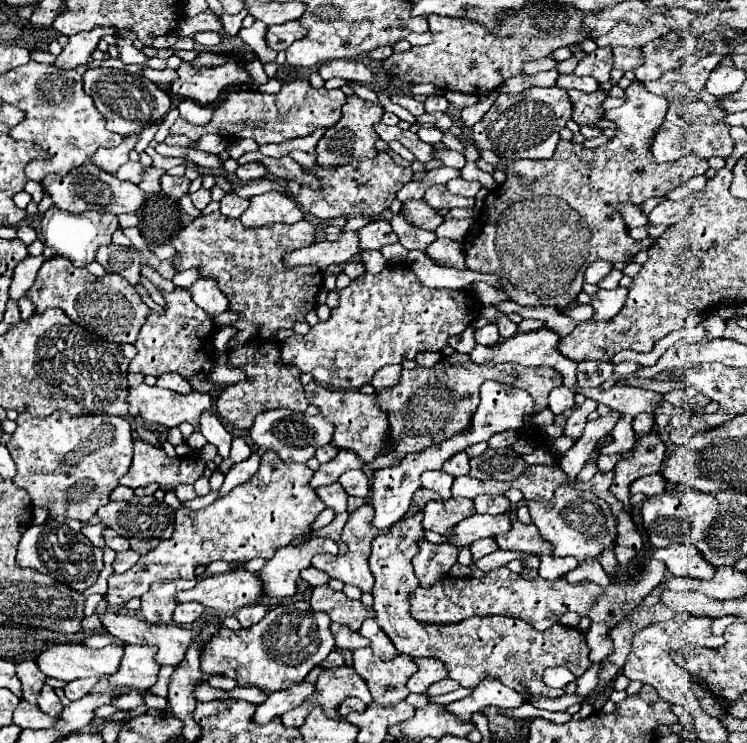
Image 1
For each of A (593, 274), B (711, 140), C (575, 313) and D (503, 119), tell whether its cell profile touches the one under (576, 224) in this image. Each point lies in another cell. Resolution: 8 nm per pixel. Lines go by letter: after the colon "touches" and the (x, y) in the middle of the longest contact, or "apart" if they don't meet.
A: touches (593, 262)
B: touches (658, 129)
C: touches (567, 306)
D: touches (533, 158)

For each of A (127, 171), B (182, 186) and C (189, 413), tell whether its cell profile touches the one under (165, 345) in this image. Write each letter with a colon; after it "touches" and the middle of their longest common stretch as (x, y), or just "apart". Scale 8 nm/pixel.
A: apart
B: apart
C: touches (202, 391)

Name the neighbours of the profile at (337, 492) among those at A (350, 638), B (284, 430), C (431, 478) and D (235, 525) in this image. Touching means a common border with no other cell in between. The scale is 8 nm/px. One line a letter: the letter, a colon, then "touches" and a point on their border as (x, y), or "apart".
A: apart
B: apart
C: apart
D: touches (320, 498)

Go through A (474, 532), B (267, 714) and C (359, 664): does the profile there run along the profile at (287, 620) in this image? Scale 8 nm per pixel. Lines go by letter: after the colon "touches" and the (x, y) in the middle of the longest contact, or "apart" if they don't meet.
A: apart
B: touches (288, 687)
C: apart

